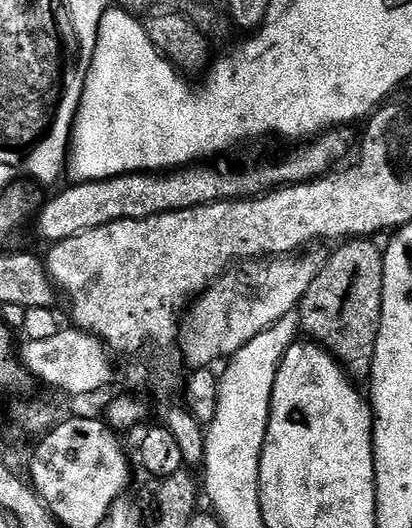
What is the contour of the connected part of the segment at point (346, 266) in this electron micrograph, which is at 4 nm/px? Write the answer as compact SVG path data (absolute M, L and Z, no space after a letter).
M358 237L343 242L329 259L323 260L320 272L310 281L310 289L302 297L298 308L300 331L336 358L337 363L353 380L367 380L372 373L376 334L380 328L382 289L384 288L384 251L373 240Z

